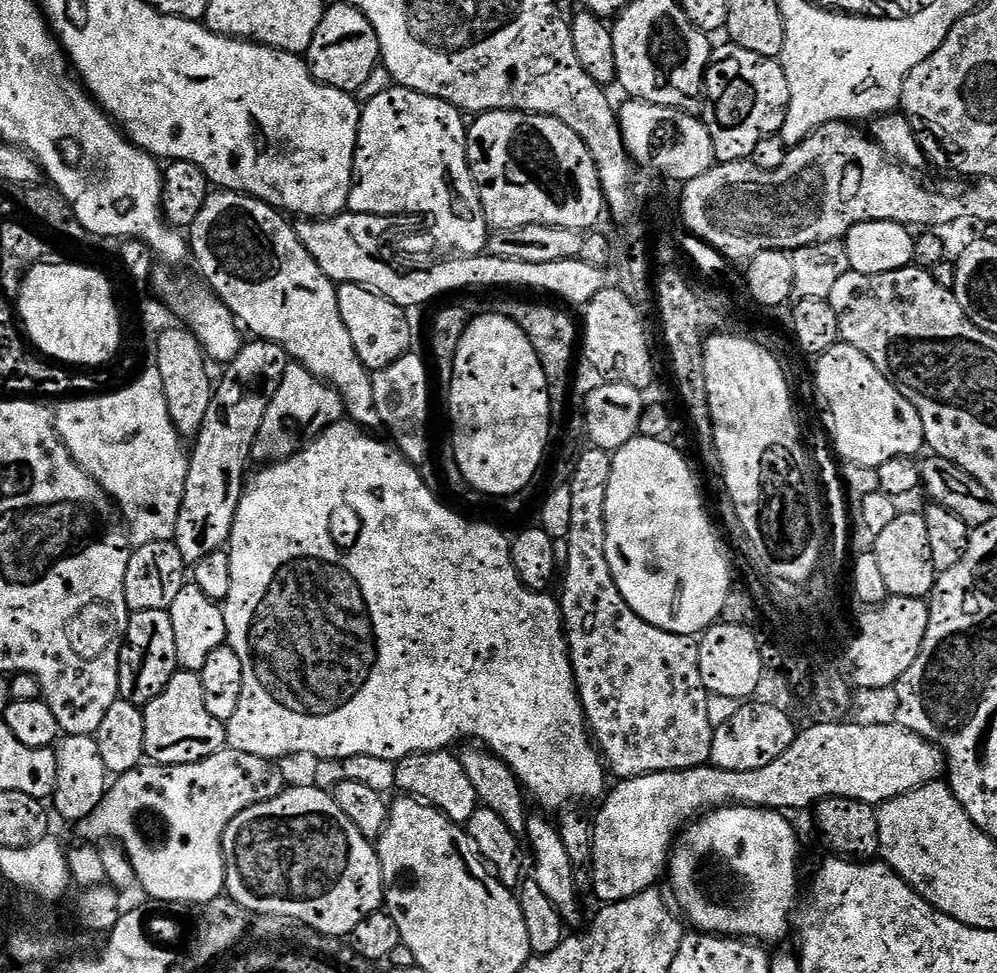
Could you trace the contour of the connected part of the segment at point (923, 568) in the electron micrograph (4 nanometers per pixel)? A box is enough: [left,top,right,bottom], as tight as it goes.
[874,511,938,598]

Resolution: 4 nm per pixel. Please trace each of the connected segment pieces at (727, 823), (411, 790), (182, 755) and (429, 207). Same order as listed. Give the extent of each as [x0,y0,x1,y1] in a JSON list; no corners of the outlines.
[[666,806,800,945],[394,750,479,824],[143,670,229,765],[348,86,480,230]]

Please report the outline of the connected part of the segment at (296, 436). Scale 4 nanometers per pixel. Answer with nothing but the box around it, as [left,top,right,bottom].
[251,363,345,462]

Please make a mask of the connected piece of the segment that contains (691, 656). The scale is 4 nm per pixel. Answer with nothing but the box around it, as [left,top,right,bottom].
[558,540,714,781]

